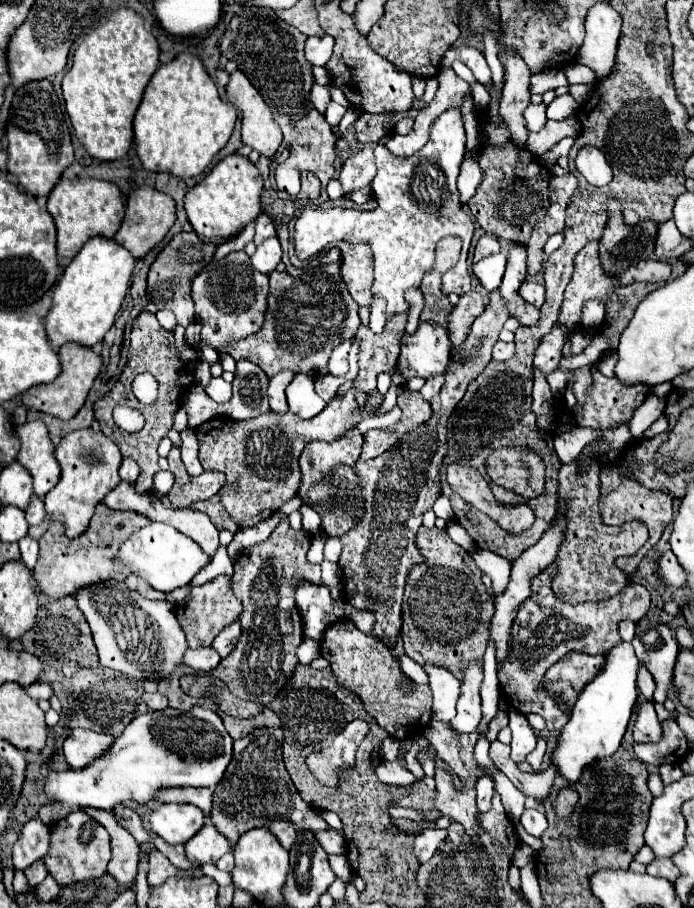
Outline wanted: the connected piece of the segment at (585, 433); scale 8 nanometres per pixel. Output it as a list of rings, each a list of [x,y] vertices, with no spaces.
[[[573,428],[571,432],[559,432],[555,436],[555,450],[561,462],[573,462],[573,458],[577,458],[585,444],[597,440],[599,432],[595,428]]]

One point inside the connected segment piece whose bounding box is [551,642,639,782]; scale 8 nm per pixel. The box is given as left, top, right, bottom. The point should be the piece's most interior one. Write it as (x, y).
(600, 716)

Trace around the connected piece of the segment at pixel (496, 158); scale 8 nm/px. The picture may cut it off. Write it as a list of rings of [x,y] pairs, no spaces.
[[[507,142],[503,146],[487,146],[479,158],[485,180],[477,188],[475,196],[467,202],[471,216],[479,222],[479,226],[495,234],[503,240],[515,240],[527,246],[529,236],[549,210],[549,176],[551,172],[539,162],[537,156],[529,154],[529,150],[515,148],[515,144]]]

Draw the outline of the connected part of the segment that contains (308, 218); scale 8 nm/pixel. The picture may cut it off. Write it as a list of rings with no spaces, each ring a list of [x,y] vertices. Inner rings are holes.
[[[451,108],[443,112],[431,126],[429,142],[409,158],[393,156],[383,142],[375,146],[377,176],[371,182],[373,196],[379,202],[377,210],[358,211],[343,208],[305,208],[295,224],[295,254],[305,260],[325,250],[331,242],[357,238],[369,242],[375,256],[375,282],[371,292],[385,300],[387,318],[407,312],[405,292],[419,288],[421,278],[435,264],[435,246],[445,236],[459,236],[463,250],[459,262],[443,274],[443,294],[465,294],[471,290],[467,270],[467,250],[475,232],[475,224],[459,200],[457,176],[465,156],[465,130],[461,112]]]

